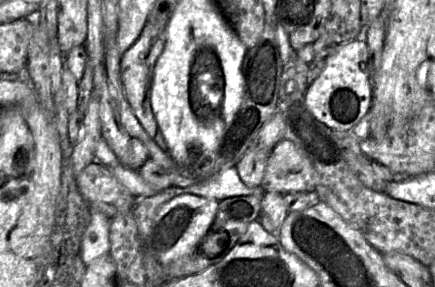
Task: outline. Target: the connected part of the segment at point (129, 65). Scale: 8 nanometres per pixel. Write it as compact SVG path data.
M147 19L139 38L122 54L120 60L120 76L126 100L152 139L158 131L158 125L151 105L151 84L156 62L165 47L167 23L151 22Z

